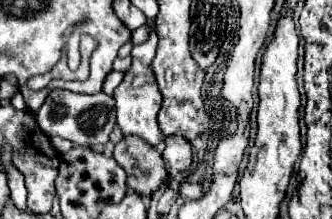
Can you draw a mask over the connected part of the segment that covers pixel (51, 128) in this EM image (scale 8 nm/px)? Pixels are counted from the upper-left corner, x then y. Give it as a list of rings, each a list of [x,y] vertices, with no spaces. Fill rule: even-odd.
[[[53,89],[41,109],[35,113],[35,119],[45,135],[59,135],[85,147],[103,145],[109,141],[109,133],[115,127],[115,99],[105,93],[81,95],[67,89]]]

